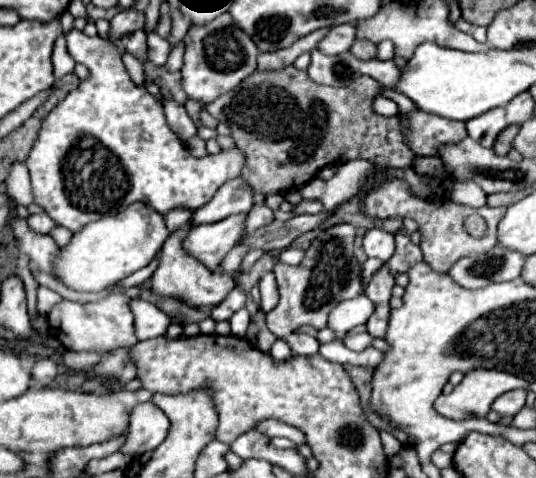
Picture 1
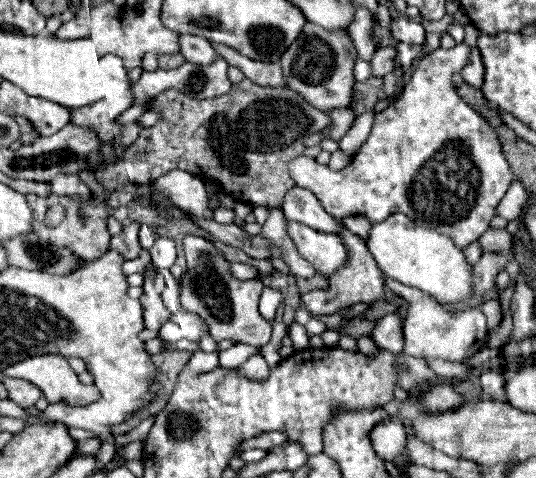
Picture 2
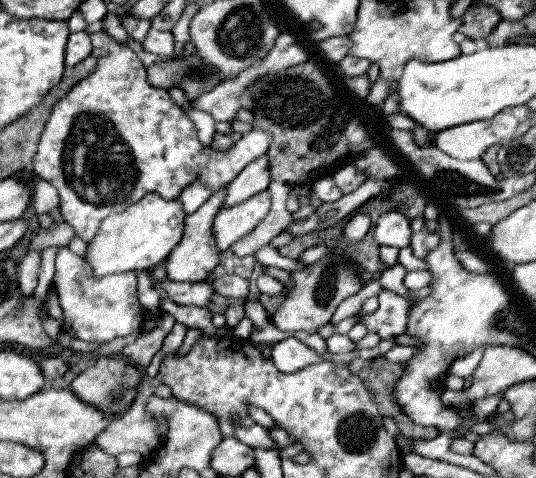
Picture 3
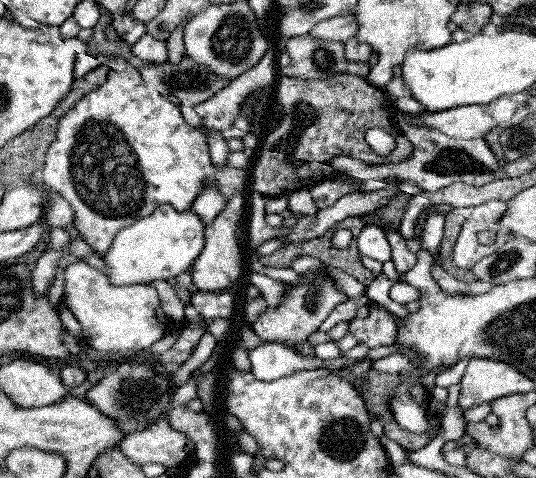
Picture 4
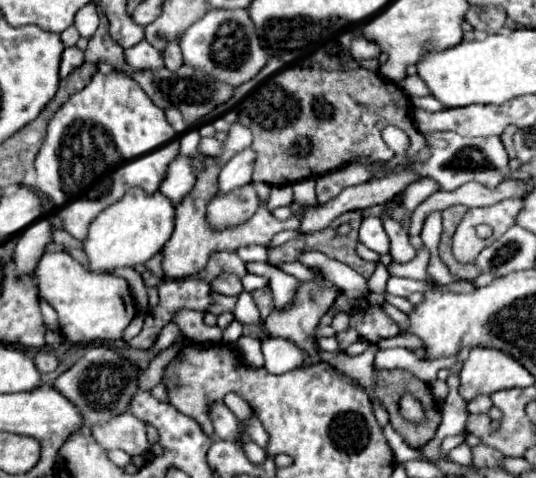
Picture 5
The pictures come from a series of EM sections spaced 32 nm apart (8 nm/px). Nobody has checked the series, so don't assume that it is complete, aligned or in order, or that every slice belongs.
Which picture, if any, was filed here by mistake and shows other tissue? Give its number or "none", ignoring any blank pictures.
none

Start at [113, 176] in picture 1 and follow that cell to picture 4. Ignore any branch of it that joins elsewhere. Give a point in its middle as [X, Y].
[124, 150]

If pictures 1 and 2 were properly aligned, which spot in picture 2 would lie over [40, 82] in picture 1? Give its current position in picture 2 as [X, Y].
[497, 93]

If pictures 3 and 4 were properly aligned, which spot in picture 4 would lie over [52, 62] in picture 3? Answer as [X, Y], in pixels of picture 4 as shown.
[61, 72]

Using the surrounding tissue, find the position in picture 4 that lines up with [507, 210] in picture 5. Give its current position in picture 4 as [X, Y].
[494, 211]

